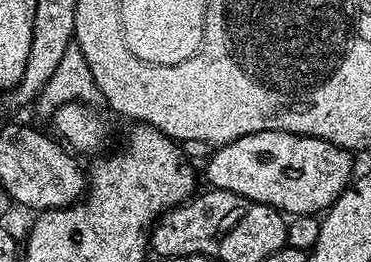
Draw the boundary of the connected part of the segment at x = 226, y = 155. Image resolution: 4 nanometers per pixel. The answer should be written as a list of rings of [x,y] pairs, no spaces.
[[[264,130],[239,140],[226,142],[214,149],[204,163],[205,174],[209,177],[208,185],[214,190],[235,192],[247,200],[267,204],[284,212],[286,215],[315,214],[320,215],[333,205],[335,199],[344,195],[345,189],[355,178],[353,172],[354,155],[341,146],[331,144],[328,137],[312,134],[292,134],[286,130]]]

